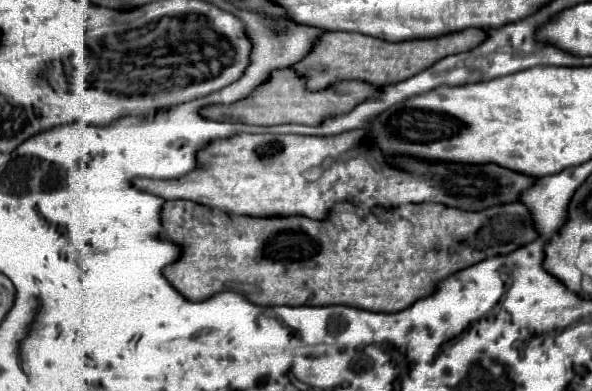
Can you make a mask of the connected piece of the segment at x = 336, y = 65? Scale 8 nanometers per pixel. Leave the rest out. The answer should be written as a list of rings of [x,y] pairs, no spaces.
[[[467,28],[463,32],[453,32],[451,36],[441,36],[435,40],[405,40],[405,42],[387,42],[357,32],[327,32],[323,34],[323,38],[319,38],[311,54],[305,56],[293,68],[299,74],[307,76],[307,88],[311,90],[325,90],[341,80],[363,80],[383,88],[423,72],[425,68],[433,66],[445,56],[469,52],[479,44],[483,44],[485,40],[487,32],[479,28]]]

